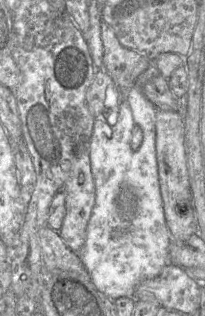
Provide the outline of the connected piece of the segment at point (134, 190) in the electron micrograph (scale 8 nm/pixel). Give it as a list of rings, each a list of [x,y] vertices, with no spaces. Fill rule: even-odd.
[[[155,66],[148,67],[138,77],[136,85],[126,92],[126,101],[120,105],[116,117],[110,119],[112,111],[107,110],[95,119],[92,135],[88,141],[96,197],[87,227],[86,240],[79,256],[99,293],[112,300],[120,297],[134,299],[135,290],[141,282],[157,277],[164,267],[171,263],[169,251],[173,239],[164,216],[156,157],[157,108],[146,98],[142,90],[145,83],[158,75],[160,74]],[[135,125],[143,132],[143,141],[137,151],[133,151],[130,147]]]

